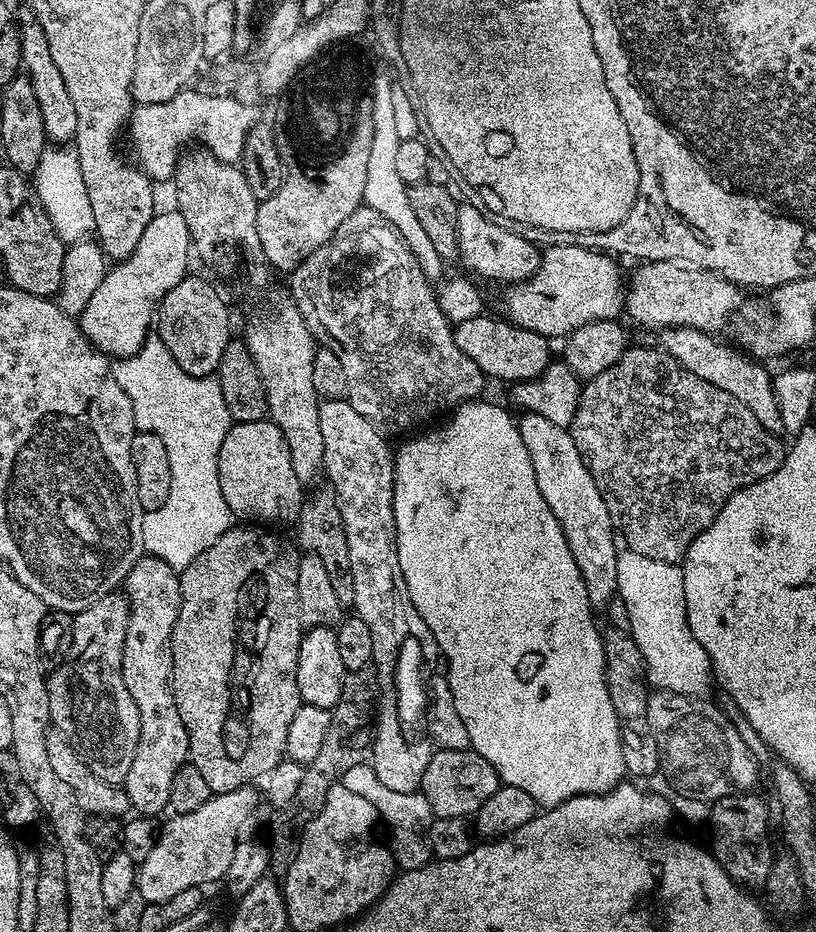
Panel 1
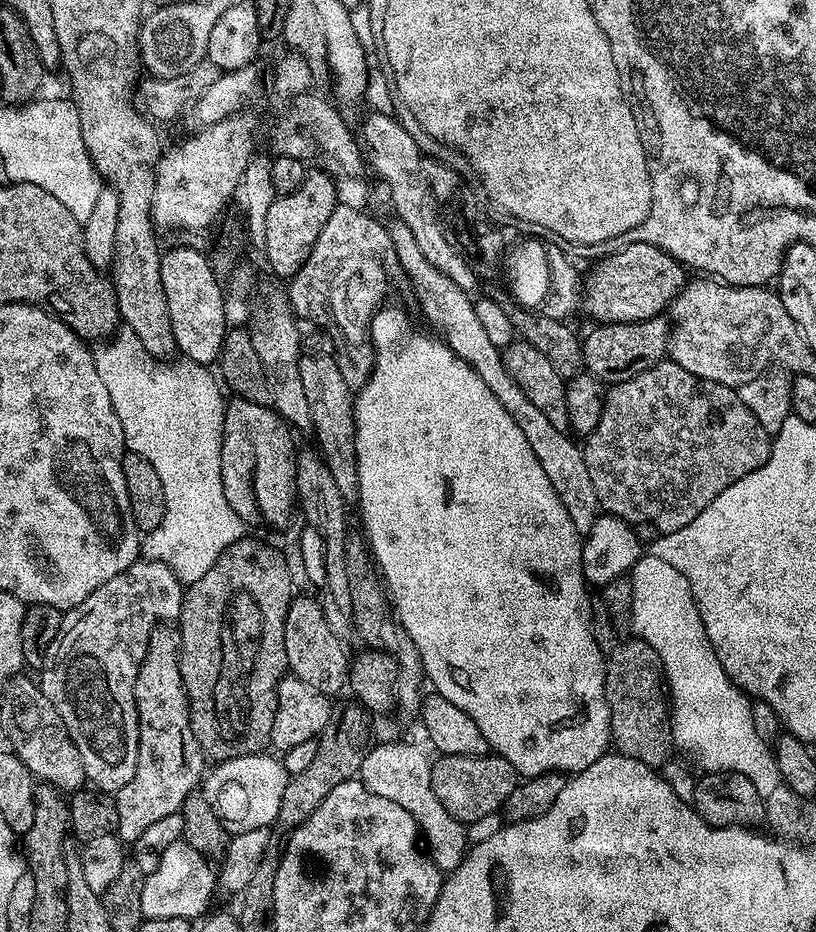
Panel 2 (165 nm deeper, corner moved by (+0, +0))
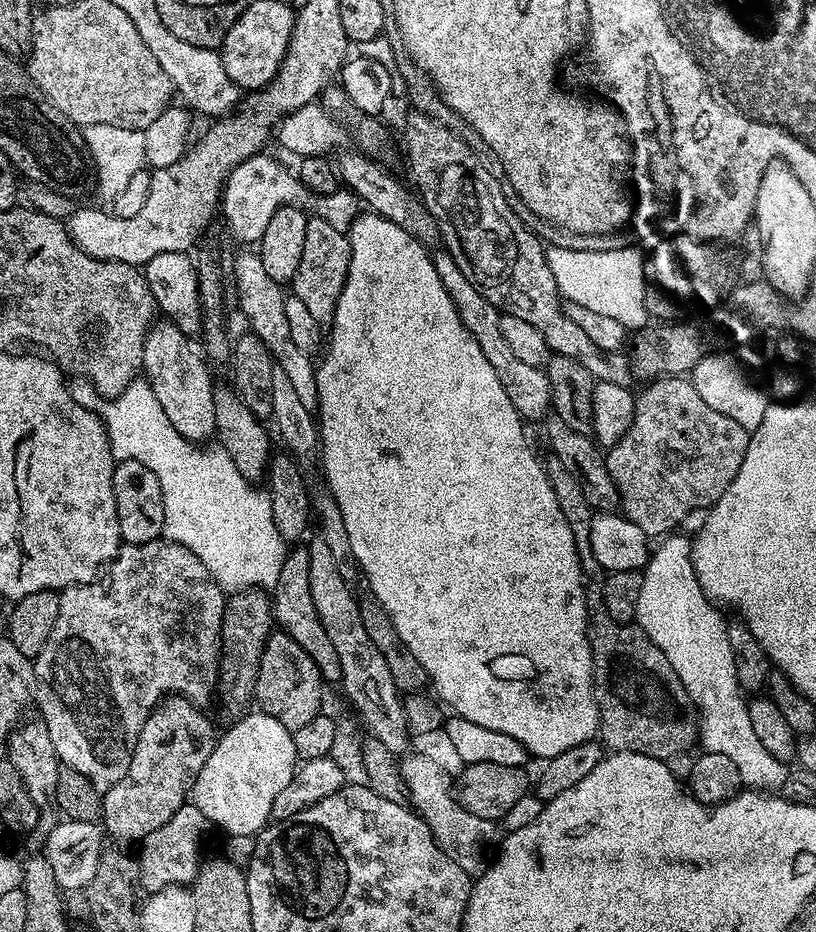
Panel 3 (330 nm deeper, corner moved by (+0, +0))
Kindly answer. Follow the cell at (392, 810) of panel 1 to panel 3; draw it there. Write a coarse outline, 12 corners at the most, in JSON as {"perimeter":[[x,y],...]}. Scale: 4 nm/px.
{"perimeter":[[434,757],[399,761],[411,807],[436,845],[481,876],[502,839],[470,814]]}

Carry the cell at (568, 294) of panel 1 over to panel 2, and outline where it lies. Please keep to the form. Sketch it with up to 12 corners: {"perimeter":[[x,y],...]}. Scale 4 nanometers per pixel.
{"perimeter":[[645,240],[601,259],[582,284],[600,324],[661,315],[684,265]]}

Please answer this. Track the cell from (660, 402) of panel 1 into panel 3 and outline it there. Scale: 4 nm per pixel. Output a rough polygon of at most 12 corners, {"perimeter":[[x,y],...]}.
{"perimeter":[[661,376],[604,461],[660,538],[722,498],[750,432]]}

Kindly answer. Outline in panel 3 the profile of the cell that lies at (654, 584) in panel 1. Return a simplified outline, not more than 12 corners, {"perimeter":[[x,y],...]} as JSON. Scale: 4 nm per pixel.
{"perimeter":[[661,539],[635,623],[666,654],[748,790],[790,771],[750,726],[728,624],[698,586],[692,540]]}

